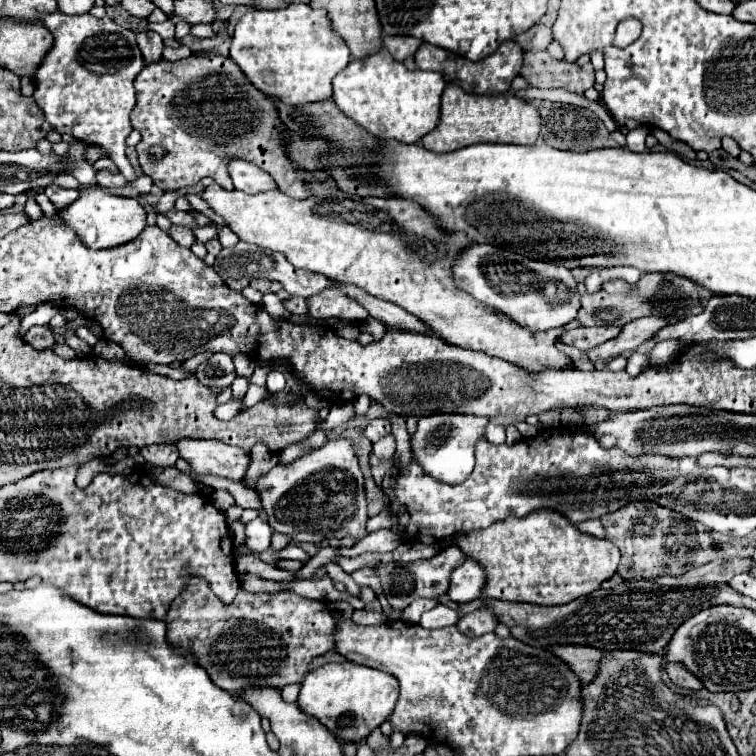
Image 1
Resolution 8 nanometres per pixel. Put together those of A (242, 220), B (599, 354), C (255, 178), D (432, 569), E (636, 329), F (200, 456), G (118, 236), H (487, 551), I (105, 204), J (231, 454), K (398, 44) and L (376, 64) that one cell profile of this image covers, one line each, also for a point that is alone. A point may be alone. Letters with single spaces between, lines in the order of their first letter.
A
B E
C
D
F J
G I
H
K
L

